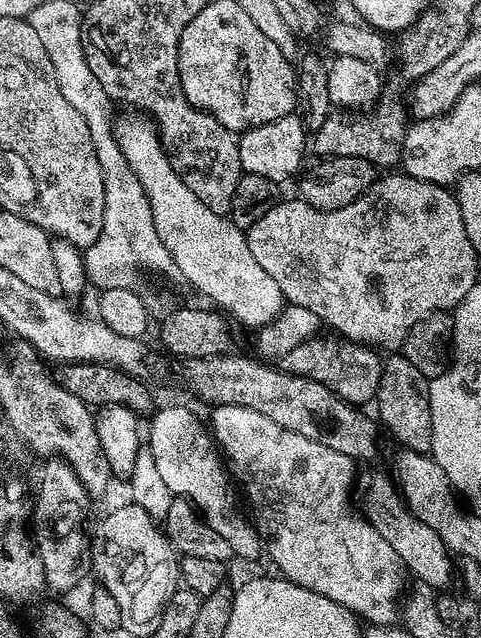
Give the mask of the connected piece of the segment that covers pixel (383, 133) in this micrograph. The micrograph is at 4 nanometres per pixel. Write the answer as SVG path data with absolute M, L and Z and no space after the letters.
M382 100L368 115L346 115L341 111L333 111L329 118L323 123L323 127L314 132L311 137L311 149L318 154L318 158L324 159L327 157L362 157L373 162L374 166L382 167L381 165L396 166L401 159L401 144L405 141L405 131L407 128L406 110L397 101Z

